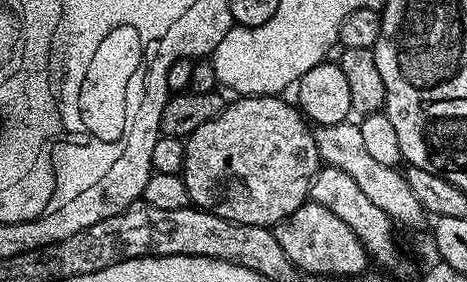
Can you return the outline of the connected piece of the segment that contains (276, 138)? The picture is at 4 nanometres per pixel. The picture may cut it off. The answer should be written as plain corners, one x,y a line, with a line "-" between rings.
278,95
274,96
245,96
235,98
224,107
223,113
217,118
213,118
213,122
205,122
205,126
197,126
197,130
193,130
191,135
186,137
185,143
185,162
183,163
182,178
183,185
187,191
188,201
194,207
201,209
202,212
212,212
221,218
229,218
229,222
245,222
249,226
261,226
262,228
271,228
279,224
285,218
289,218
289,214
293,214
293,210
297,210
303,204
308,203
311,194
311,183
313,178
319,173
321,161
317,154
317,142
315,141
314,131
309,127
308,121
302,112
294,103
286,104
285,101
279,100

